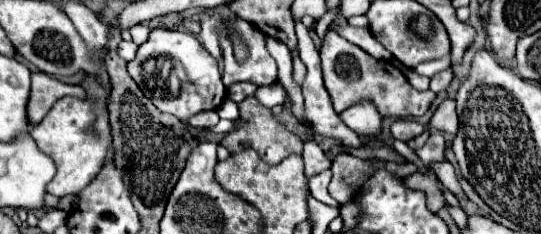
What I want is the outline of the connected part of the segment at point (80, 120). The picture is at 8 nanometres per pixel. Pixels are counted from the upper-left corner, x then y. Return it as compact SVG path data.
M84 75L84 81L80 85L84 85L86 99L68 97L66 101L58 101L42 119L42 123L30 129L30 135L36 141L38 149L56 163L58 171L48 183L48 193L56 197L80 193L100 173L100 167L104 167L104 159L108 159L110 125L104 107L106 89L94 75Z

